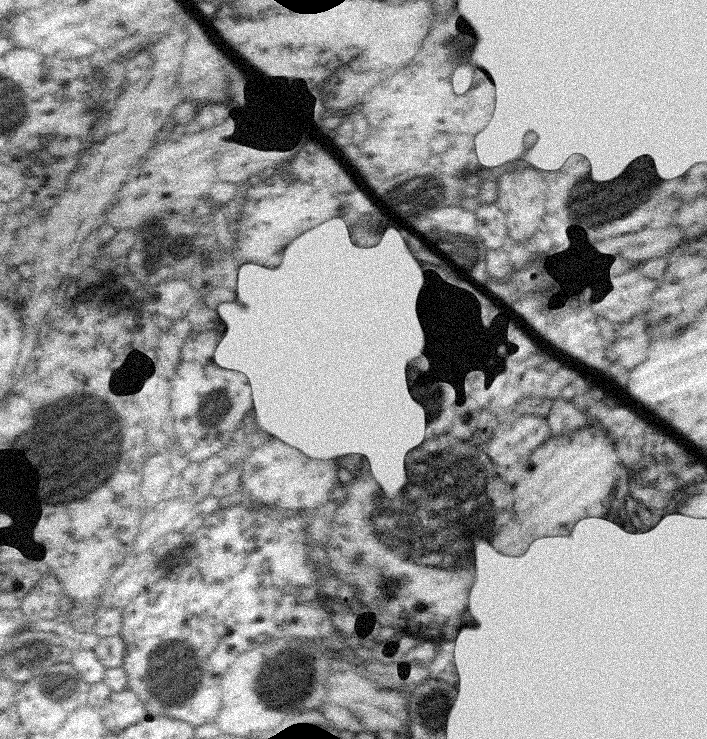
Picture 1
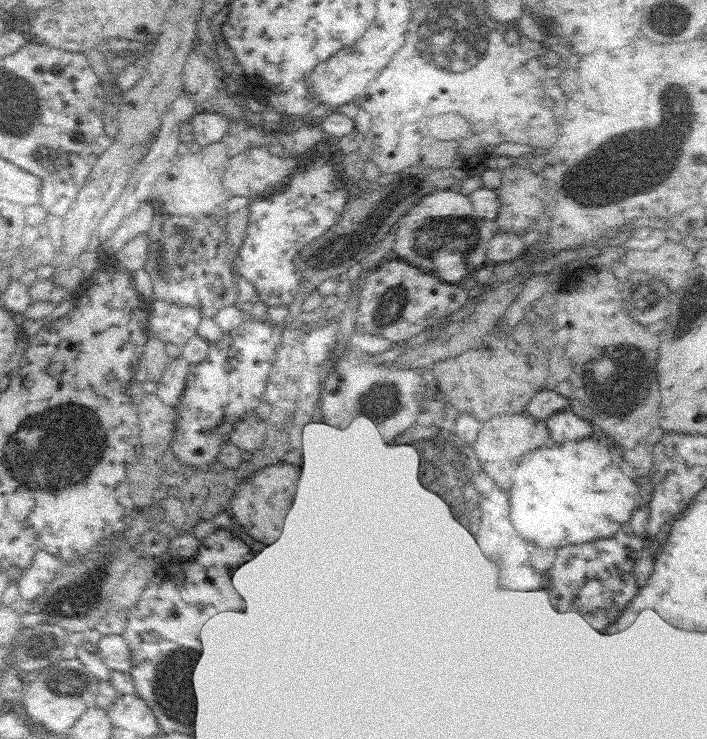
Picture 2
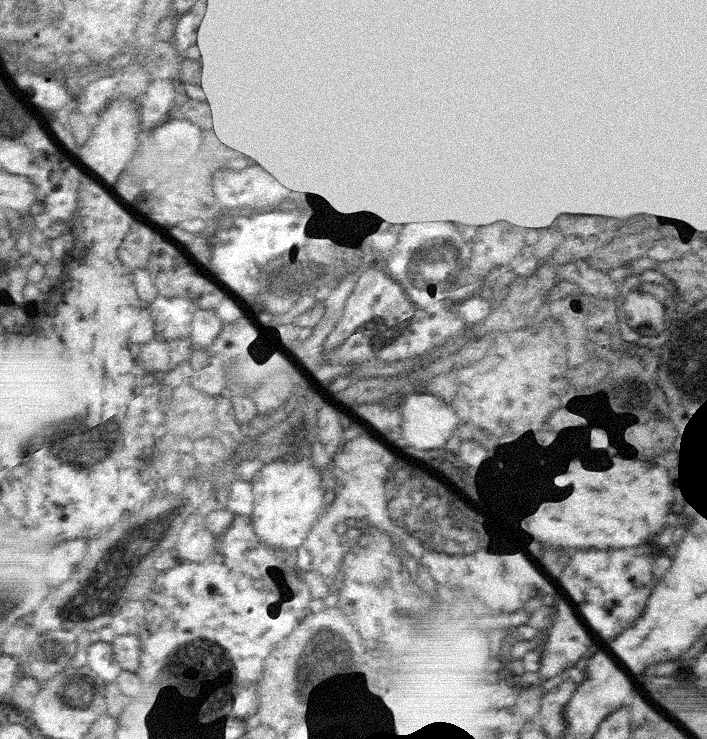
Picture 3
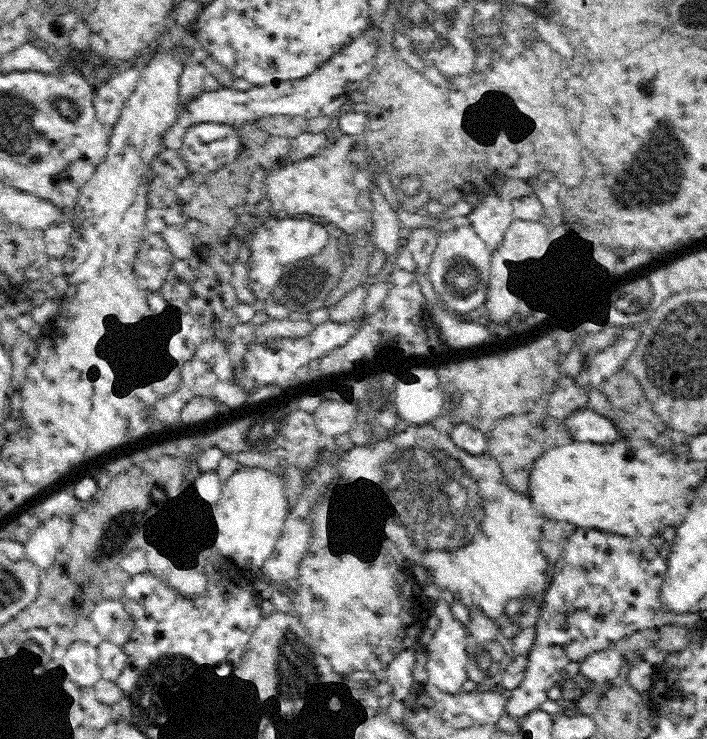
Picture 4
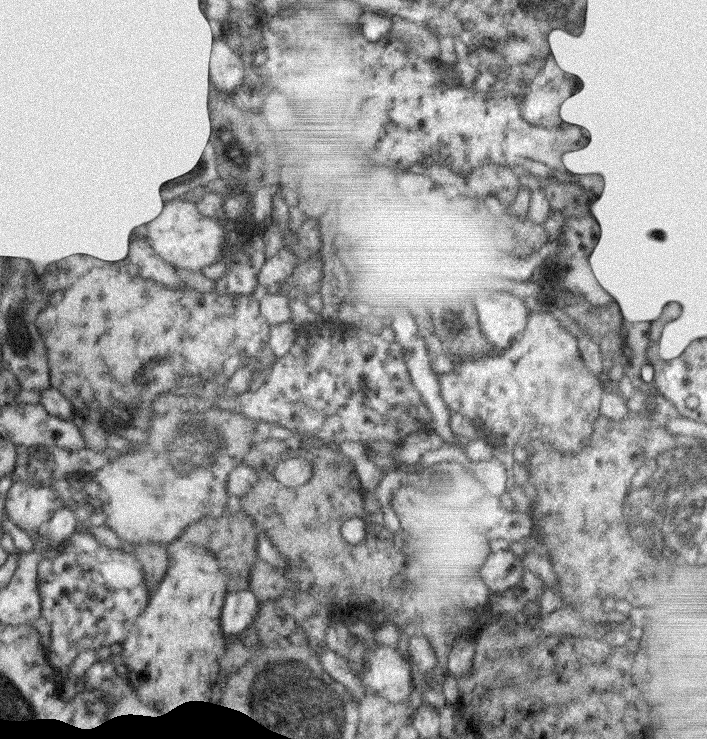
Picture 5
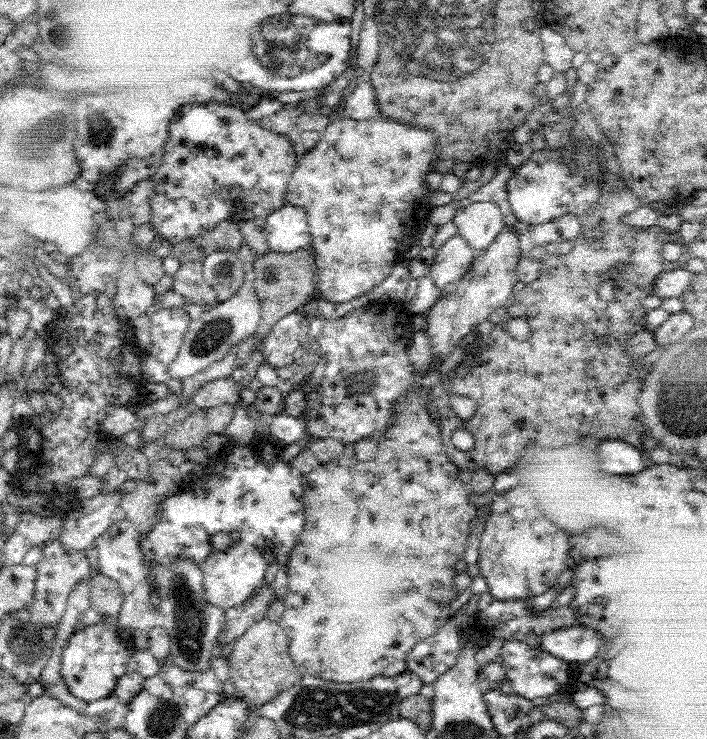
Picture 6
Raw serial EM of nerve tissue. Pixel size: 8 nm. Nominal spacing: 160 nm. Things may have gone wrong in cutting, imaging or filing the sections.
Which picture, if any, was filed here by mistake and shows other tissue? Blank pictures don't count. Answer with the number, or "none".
none

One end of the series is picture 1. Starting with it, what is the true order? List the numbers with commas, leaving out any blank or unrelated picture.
1, 2, 3, 4, 5, 6

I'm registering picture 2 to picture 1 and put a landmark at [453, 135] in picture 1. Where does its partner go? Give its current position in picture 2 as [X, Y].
[448, 122]

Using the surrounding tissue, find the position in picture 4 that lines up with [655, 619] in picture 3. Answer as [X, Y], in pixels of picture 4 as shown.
[649, 607]

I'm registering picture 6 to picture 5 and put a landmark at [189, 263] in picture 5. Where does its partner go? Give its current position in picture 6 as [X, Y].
[271, 547]

